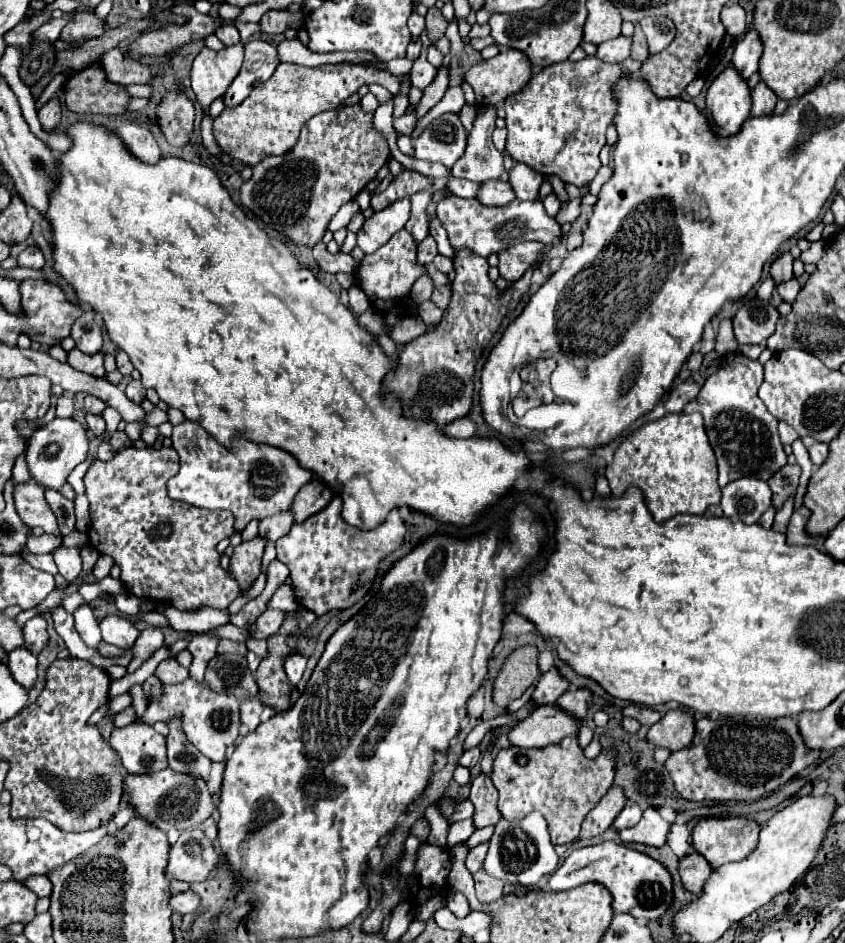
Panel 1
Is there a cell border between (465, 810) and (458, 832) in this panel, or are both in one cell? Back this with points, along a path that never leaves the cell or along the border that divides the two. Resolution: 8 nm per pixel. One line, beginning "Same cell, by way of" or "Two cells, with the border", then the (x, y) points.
Two cells, with the border (450, 824), (456, 823), (457, 821), (472, 819)

